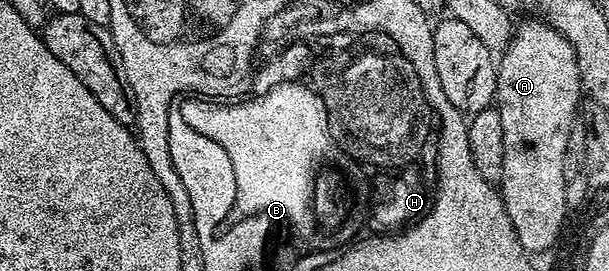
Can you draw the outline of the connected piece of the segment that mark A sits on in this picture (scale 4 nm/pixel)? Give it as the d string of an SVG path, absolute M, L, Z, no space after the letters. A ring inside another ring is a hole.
M527 19L514 30L510 45L502 50L497 61L495 75L495 100L501 115L501 131L505 131L505 167L501 192L505 211L517 231L521 247L544 249L556 238L563 218L563 176L565 155L571 134L571 125L580 112L579 93L584 92L583 80L577 67L577 55L573 47L542 19Z

